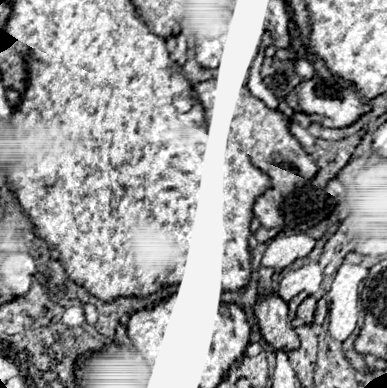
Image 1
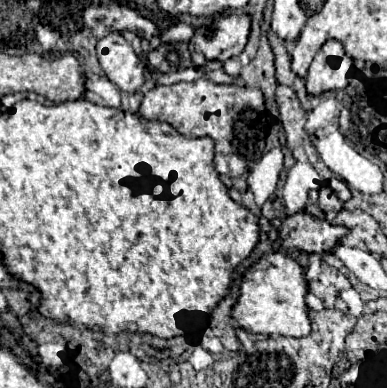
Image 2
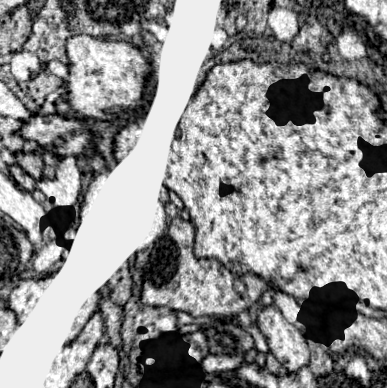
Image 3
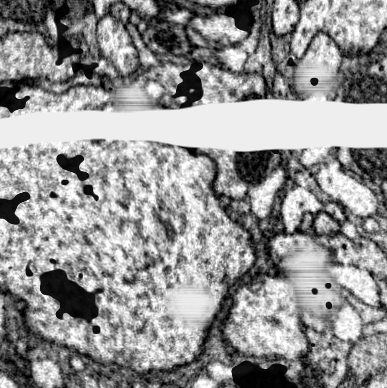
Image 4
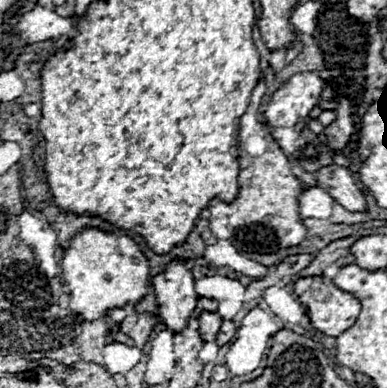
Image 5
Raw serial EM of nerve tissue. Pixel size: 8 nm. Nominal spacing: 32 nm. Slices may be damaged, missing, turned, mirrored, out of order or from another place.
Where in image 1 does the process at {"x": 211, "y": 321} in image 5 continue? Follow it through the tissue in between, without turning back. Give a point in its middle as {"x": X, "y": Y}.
{"x": 306, "y": 310}

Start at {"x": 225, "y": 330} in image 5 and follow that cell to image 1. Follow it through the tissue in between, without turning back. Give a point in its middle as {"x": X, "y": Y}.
{"x": 320, "y": 310}

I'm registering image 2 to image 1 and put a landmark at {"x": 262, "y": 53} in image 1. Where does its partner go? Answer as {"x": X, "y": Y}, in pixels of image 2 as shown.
{"x": 141, "y": 51}

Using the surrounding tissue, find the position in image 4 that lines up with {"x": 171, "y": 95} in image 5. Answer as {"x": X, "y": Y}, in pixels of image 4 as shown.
{"x": 96, "y": 213}

